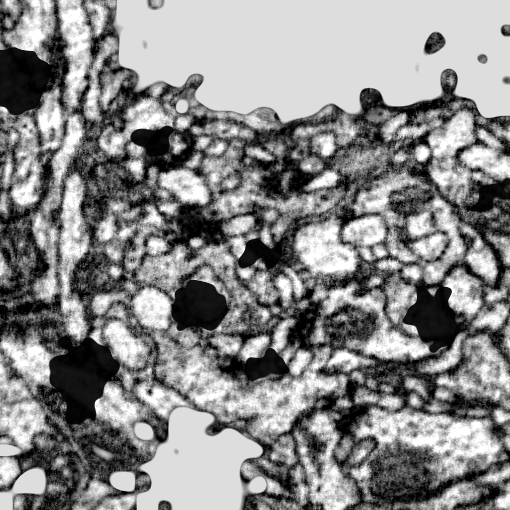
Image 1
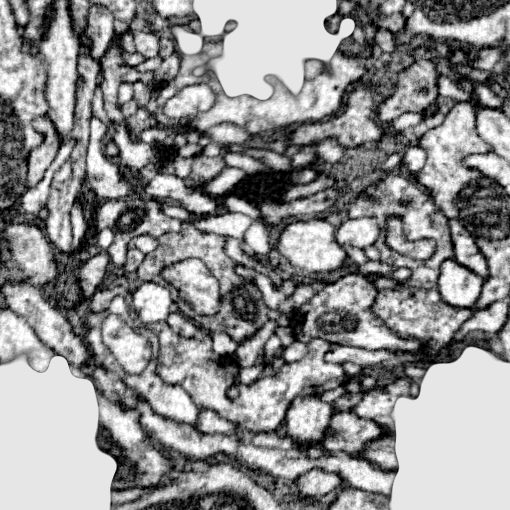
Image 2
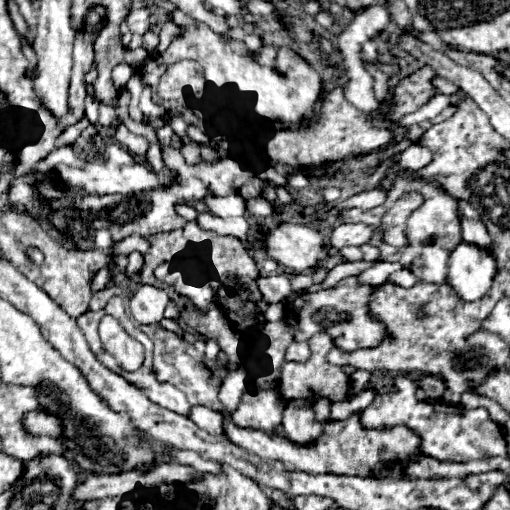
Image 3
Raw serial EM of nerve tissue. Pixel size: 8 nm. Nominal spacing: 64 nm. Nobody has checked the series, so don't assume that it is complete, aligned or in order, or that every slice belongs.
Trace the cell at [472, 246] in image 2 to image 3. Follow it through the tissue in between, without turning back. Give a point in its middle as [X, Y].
[472, 228]

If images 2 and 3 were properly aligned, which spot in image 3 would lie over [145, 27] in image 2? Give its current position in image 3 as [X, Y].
[137, 8]

